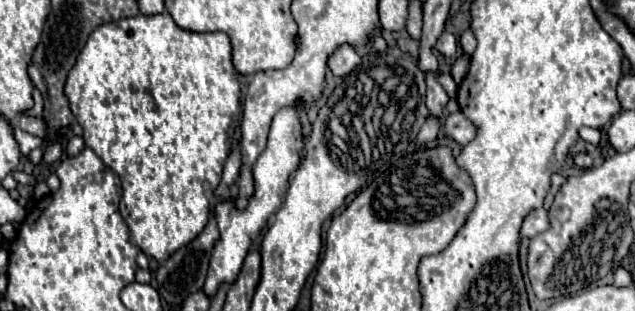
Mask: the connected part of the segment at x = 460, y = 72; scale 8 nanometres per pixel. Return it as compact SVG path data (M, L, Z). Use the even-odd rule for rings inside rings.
M458 56L458 58L456 58L456 62L454 62L454 66L452 66L452 78L454 78L456 84L460 84L460 80L466 76L466 72L468 72L468 62L470 62L468 56Z

